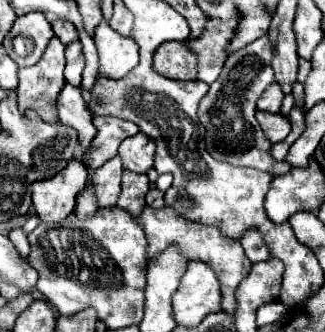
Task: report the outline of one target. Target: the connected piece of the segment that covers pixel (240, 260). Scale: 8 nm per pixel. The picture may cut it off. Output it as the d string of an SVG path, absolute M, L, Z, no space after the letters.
M145 207L143 213L139 215L139 225L143 225L145 233L147 233L147 241L149 241L149 247L147 247L147 257L151 253L159 253L163 249L167 249L167 245L175 243L175 245L181 245L183 249L183 255L189 259L189 261L205 261L209 263L215 273L219 273L219 281L221 281L221 293L223 293L223 299L221 299L221 307L225 313L235 313L235 305L237 305L237 299L235 299L235 291L239 287L239 283L247 277L247 273L251 271L251 263L249 259L245 257L239 241L231 241L229 237L225 237L215 225L205 225L205 223L195 223L195 221L189 221L185 219L183 215L179 215L173 207L163 207L163 209L151 209L151 207Z

